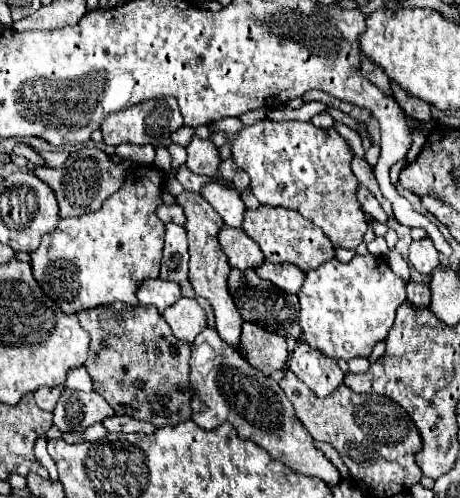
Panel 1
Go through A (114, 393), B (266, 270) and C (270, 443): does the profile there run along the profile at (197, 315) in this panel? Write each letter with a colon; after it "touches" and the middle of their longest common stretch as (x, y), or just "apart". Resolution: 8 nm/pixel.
A: touches (172, 331)
B: apart
C: touches (197, 335)

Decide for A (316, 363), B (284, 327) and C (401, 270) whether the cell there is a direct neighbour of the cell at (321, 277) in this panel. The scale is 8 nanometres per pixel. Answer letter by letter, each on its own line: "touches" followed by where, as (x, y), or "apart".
A: touches (318, 350)
B: touches (298, 316)
C: touches (395, 273)

